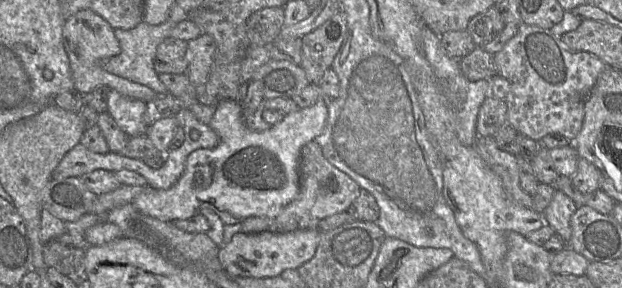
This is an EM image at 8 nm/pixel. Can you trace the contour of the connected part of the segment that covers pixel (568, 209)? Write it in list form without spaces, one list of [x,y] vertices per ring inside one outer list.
[[[556,189],[551,202],[542,212],[545,223],[551,226],[566,243],[572,234],[570,219],[577,208],[578,206],[567,195]]]

